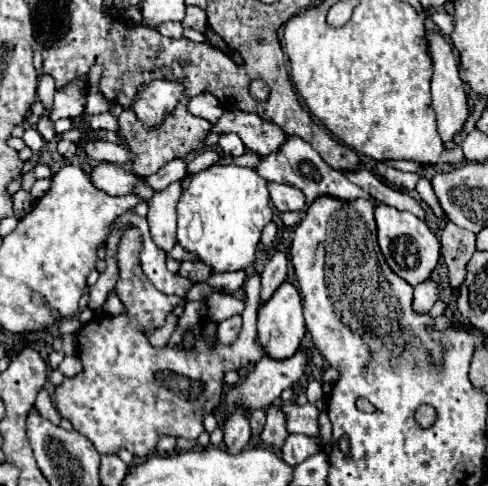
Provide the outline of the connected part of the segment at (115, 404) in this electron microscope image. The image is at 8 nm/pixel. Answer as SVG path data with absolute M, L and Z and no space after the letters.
M128 226L122 232L120 244L116 248L116 258L120 262L120 276L116 284L116 294L128 308L124 316L100 316L88 322L80 332L78 332L78 358L84 370L78 376L64 378L60 386L56 386L54 394L54 404L58 412L68 418L74 426L76 432L84 434L94 448L100 454L116 454L122 446L130 450L134 456L148 456L154 452L156 442L160 436L174 436L174 438L188 438L196 440L202 432L202 416L206 412L214 412L220 402L222 402L222 376L226 370L238 370L246 368L250 362L258 362L264 352L260 344L256 342L256 308L258 300L246 304L244 308L244 326L238 336L238 340L232 346L222 346L216 344L216 348L208 348L200 340L200 326L194 326L192 332L196 334L196 350L186 352L182 346L176 348L152 348L148 342L148 334L154 332L156 328L164 326L166 314L176 306L182 304L182 298L176 296L166 296L158 292L152 282L144 276L140 270L140 230L136 226Z

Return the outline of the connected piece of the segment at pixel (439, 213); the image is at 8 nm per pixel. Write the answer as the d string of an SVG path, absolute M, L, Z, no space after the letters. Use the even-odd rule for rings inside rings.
M424 176L420 178L420 182L416 184L416 192L418 192L418 196L430 206L430 210L434 212L434 216L436 216L438 220L446 220L446 214L444 214L440 202L438 202L438 198L436 198L436 194L434 194L428 178L424 178Z

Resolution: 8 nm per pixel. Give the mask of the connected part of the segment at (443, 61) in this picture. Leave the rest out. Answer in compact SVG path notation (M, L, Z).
M426 30L424 36L428 44L428 54L432 60L432 108L438 118L438 132L448 148L454 144L454 136L462 128L464 120L468 118L468 102L466 102L466 92L464 92L464 82L460 80L458 74L458 60L454 54L454 48L450 42L444 40L444 36L438 30Z

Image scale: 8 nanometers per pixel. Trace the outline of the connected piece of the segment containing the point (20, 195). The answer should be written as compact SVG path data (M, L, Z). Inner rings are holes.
M18 190L18 192L12 196L12 200L14 200L14 218L22 220L26 214L30 214L32 202L34 202L34 198L30 196L30 192Z

